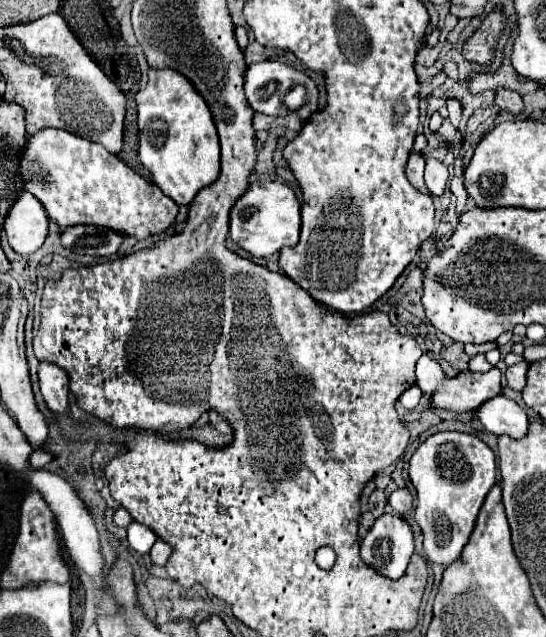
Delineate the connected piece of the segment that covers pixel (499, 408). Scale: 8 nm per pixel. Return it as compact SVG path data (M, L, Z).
M498 394L486 400L476 410L476 418L490 434L496 434L496 436L506 434L512 438L522 438L522 434L526 434L526 428L530 424L528 414L504 394Z

